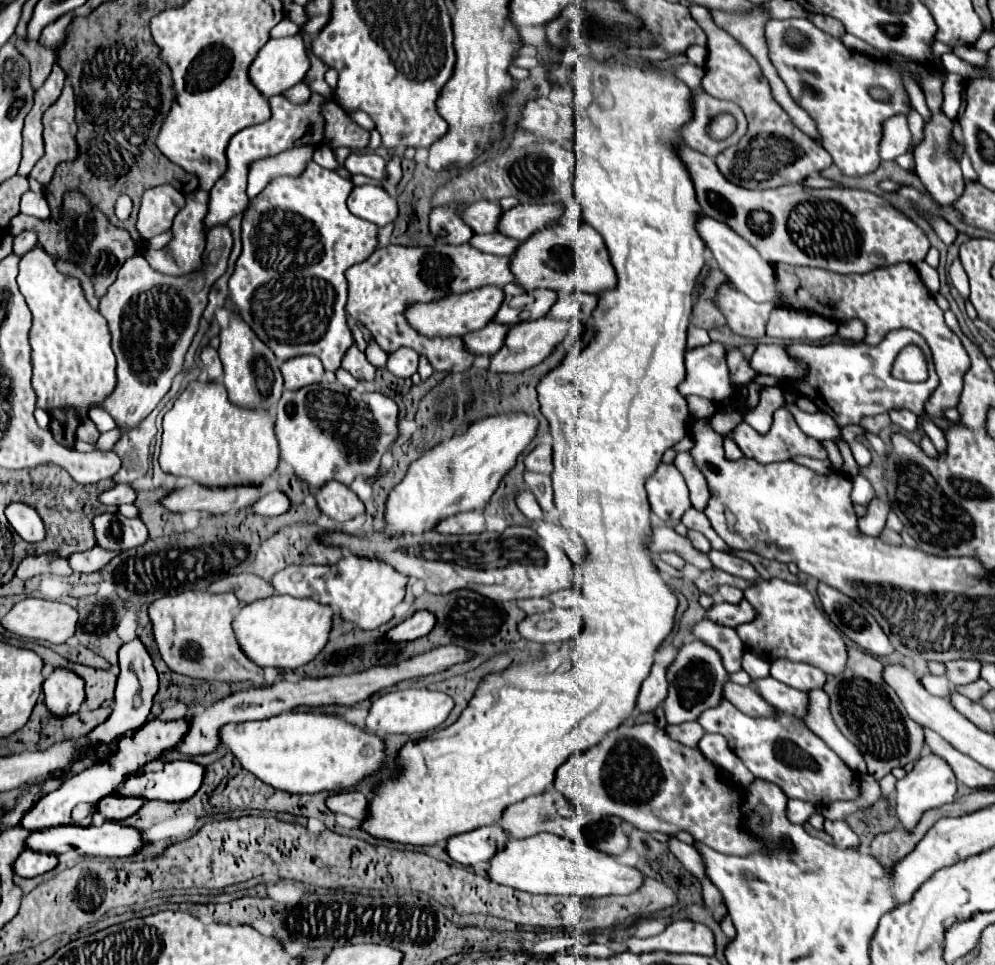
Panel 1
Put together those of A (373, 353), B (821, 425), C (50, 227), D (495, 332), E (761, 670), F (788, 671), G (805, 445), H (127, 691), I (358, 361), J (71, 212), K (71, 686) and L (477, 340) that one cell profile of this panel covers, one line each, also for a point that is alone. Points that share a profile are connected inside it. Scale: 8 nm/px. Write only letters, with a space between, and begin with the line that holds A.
A
B
C J
D L
E
F
G
H
I
K

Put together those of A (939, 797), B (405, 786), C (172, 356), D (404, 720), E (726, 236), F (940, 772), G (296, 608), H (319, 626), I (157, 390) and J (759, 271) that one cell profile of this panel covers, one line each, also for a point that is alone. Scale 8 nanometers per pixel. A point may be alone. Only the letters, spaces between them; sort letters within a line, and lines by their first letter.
A F
B
C I
D
E J
G H

